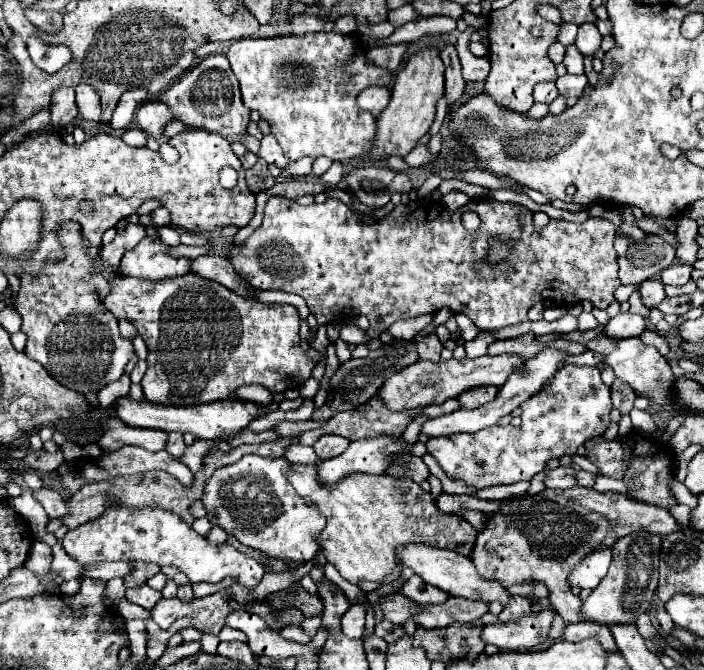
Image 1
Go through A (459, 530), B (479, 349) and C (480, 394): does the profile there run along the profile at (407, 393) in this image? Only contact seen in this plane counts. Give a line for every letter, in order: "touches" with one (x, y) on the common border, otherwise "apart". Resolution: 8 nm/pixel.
A: apart
B: touches (475, 357)
C: touches (479, 387)

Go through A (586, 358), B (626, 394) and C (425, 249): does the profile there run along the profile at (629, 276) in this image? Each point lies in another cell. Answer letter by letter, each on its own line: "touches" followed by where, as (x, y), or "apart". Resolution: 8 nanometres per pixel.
A: apart
B: apart
C: touches (617, 271)

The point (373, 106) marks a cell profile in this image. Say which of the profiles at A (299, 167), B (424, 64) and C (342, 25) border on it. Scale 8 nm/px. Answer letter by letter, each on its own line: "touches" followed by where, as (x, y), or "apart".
A: apart
B: touches (387, 105)
C: apart

